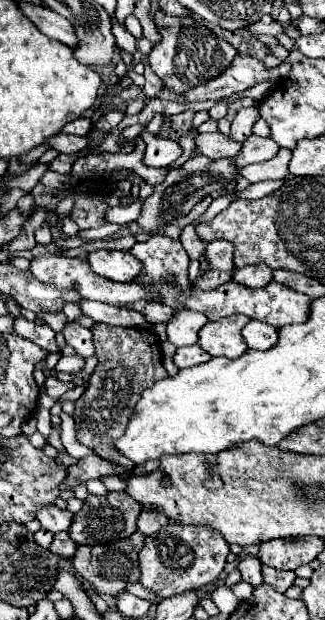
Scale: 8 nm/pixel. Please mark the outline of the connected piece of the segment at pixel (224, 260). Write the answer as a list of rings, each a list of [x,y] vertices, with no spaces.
[[[213,240],[207,244],[207,260],[211,270],[233,270],[233,244],[229,240]]]

